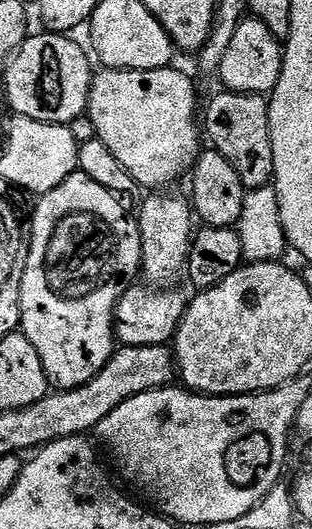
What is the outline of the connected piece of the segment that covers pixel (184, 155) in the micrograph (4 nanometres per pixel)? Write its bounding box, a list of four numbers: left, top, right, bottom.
[87,68,201,192]

